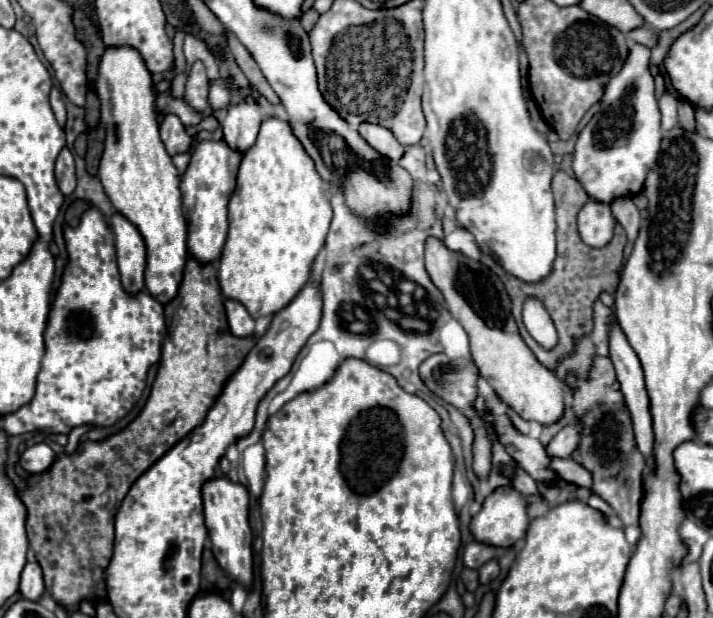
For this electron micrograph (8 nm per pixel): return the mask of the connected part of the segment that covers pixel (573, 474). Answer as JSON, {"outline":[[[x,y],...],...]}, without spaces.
{"outline":[[[554,457],[550,461],[550,469],[556,471],[562,479],[576,483],[578,487],[592,487],[592,473],[588,469],[584,469],[580,463],[576,463],[574,459],[558,459]]]}

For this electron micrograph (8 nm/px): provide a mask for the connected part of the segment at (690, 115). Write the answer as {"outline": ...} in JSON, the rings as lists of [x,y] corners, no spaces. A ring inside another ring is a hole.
{"outline":[[[680,99],[680,103],[678,103],[678,117],[680,117],[684,129],[688,129],[688,131],[694,129],[694,109],[684,99]]]}

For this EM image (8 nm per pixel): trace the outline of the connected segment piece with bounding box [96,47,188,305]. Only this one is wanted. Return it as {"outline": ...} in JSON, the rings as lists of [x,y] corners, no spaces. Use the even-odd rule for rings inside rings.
{"outline":[[[106,47],[98,65],[96,77],[96,95],[100,99],[100,123],[106,131],[104,153],[98,167],[98,177],[102,187],[116,207],[144,237],[146,243],[146,291],[162,305],[174,299],[178,293],[178,285],[182,281],[184,265],[188,259],[188,227],[182,213],[182,193],[180,193],[180,173],[172,165],[168,151],[158,135],[158,113],[156,113],[156,97],[158,85],[152,79],[140,51],[134,47]]]}

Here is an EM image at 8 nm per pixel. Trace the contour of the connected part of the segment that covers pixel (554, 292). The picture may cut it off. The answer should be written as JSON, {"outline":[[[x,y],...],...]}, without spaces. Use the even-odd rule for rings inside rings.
{"outline":[[[556,171],[558,175],[554,175],[552,179],[552,191],[554,191],[554,203],[556,203],[556,239],[558,239],[558,257],[554,261],[554,269],[552,273],[540,281],[540,283],[534,283],[534,285],[526,285],[522,281],[518,281],[516,277],[508,275],[490,255],[482,255],[482,263],[492,269],[500,281],[504,283],[510,299],[512,299],[512,315],[518,323],[518,329],[520,329],[520,335],[522,339],[526,341],[526,345],[532,349],[532,353],[536,355],[536,359],[546,367],[550,369],[552,373],[556,371],[556,367],[560,365],[560,361],[564,357],[568,357],[574,349],[576,349],[576,341],[584,335],[590,335],[592,333],[592,327],[594,327],[594,321],[592,321],[592,307],[594,307],[594,301],[600,297],[602,291],[606,293],[614,293],[616,287],[618,287],[618,281],[620,281],[620,271],[622,271],[622,265],[624,265],[624,249],[626,249],[626,231],[622,229],[620,223],[616,223],[614,227],[614,237],[608,245],[604,245],[602,249],[594,249],[594,247],[588,247],[580,237],[578,237],[578,229],[576,229],[576,215],[578,211],[582,209],[582,205],[586,203],[586,191],[582,189],[582,185],[566,175],[564,171]],[[528,297],[536,297],[544,303],[546,311],[550,313],[554,325],[556,325],[556,331],[558,331],[558,345],[550,351],[544,351],[530,335],[528,331],[524,329],[524,323],[522,323],[522,305]]]}

